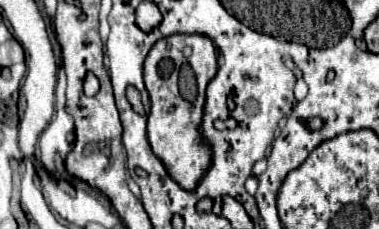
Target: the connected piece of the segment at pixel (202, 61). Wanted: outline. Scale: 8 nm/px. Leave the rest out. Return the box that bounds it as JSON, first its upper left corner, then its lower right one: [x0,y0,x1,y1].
[144,34,218,190]

